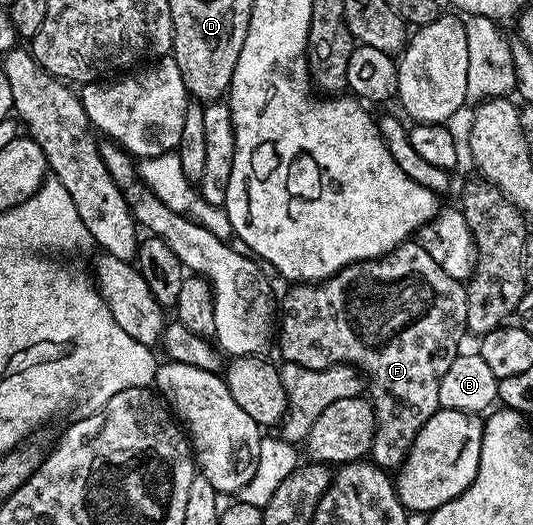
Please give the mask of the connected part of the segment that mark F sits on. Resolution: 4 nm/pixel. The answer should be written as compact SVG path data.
M409 240L376 261L354 262L315 284L296 284L278 306L278 342L284 362L293 362L307 370L325 370L345 364L356 367L366 379L366 394L376 413L376 431L370 451L371 461L387 472L403 466L422 424L441 409L438 388L442 376L461 353L460 341L466 338L465 283L446 276L442 267L419 241Z

